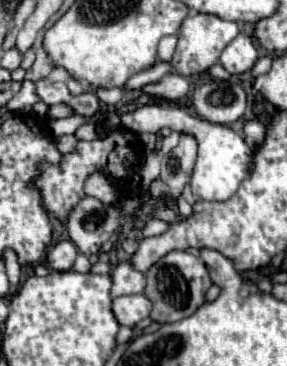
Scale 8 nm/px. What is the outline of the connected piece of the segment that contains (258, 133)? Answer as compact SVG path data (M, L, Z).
M256 119L254 121L246 121L244 123L244 135L246 135L246 143L252 149L256 149L262 143L264 135L266 135L266 127L260 121L256 121Z

